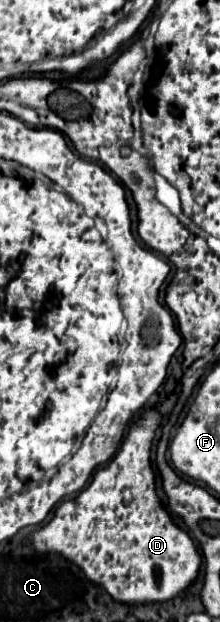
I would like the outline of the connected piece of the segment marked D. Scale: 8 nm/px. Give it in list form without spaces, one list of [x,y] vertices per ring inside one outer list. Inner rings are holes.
[[[156,410],[146,412],[130,430],[130,436],[124,440],[120,452],[112,458],[112,462],[98,470],[86,490],[82,490],[76,498],[66,500],[58,506],[52,522],[32,534],[32,546],[38,552],[60,552],[68,560],[76,562],[86,578],[94,584],[104,586],[104,590],[124,604],[150,604],[150,602],[166,602],[184,592],[194,578],[198,576],[202,558],[192,542],[192,538],[180,530],[164,504],[156,496],[154,474],[150,466],[150,442],[154,438],[154,430],[160,426],[160,414]],[[94,514],[94,530],[104,530],[104,538],[86,536],[86,524],[90,526],[90,516]]]

